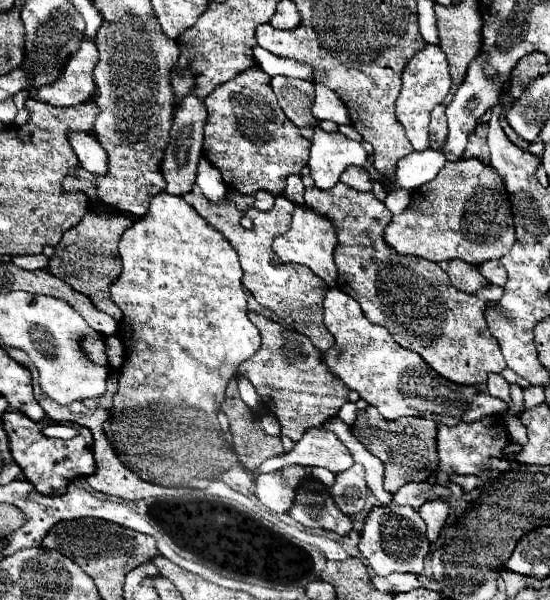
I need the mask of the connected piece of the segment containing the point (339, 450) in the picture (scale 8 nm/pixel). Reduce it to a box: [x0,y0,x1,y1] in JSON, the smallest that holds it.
[257,428,353,472]

